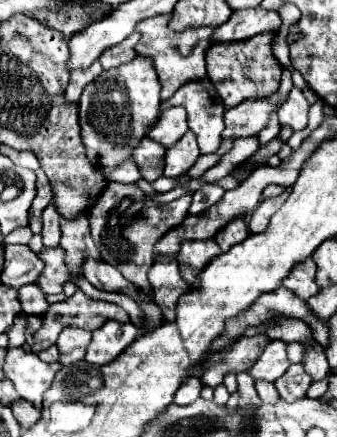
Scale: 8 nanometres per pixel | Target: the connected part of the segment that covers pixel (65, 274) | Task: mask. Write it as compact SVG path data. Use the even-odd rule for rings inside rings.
M47 247L39 253L39 257L45 261L45 269L37 279L37 285L49 295L49 293L63 293L63 285L67 281L75 281L77 277L69 273L69 267L65 267L65 251L61 247Z

